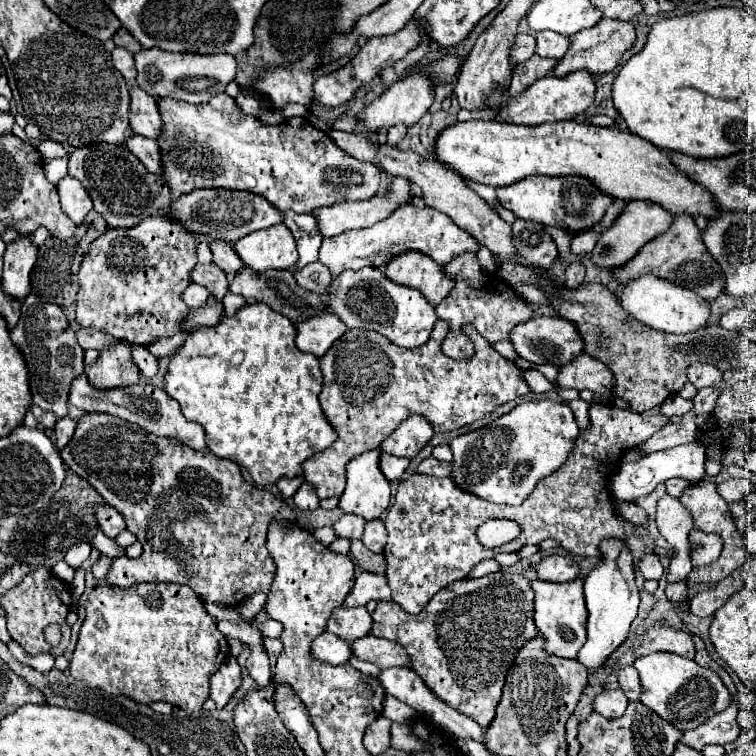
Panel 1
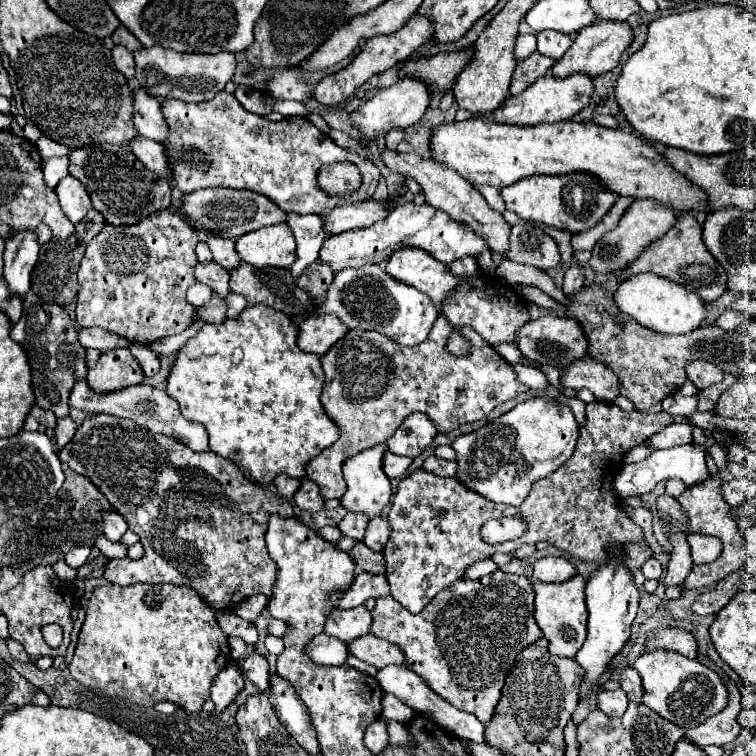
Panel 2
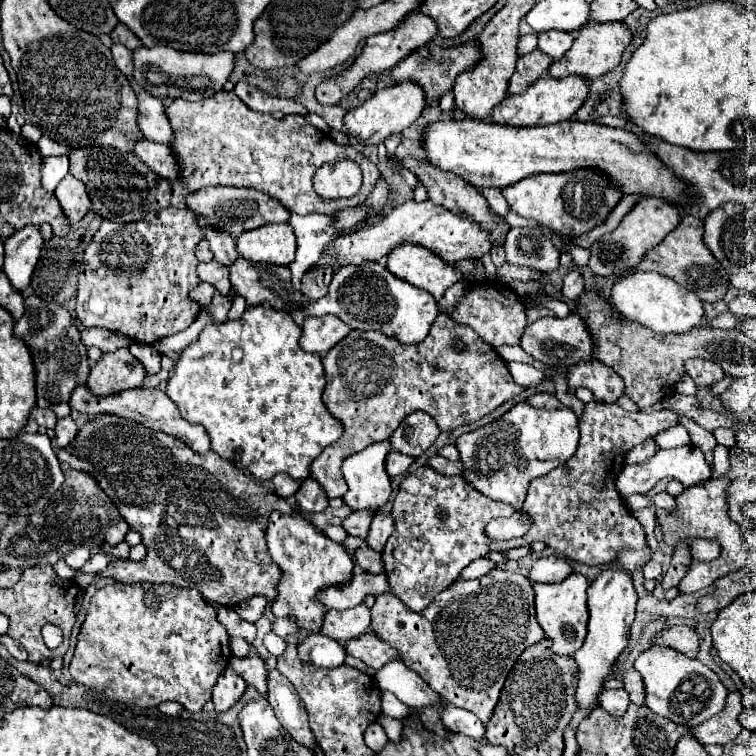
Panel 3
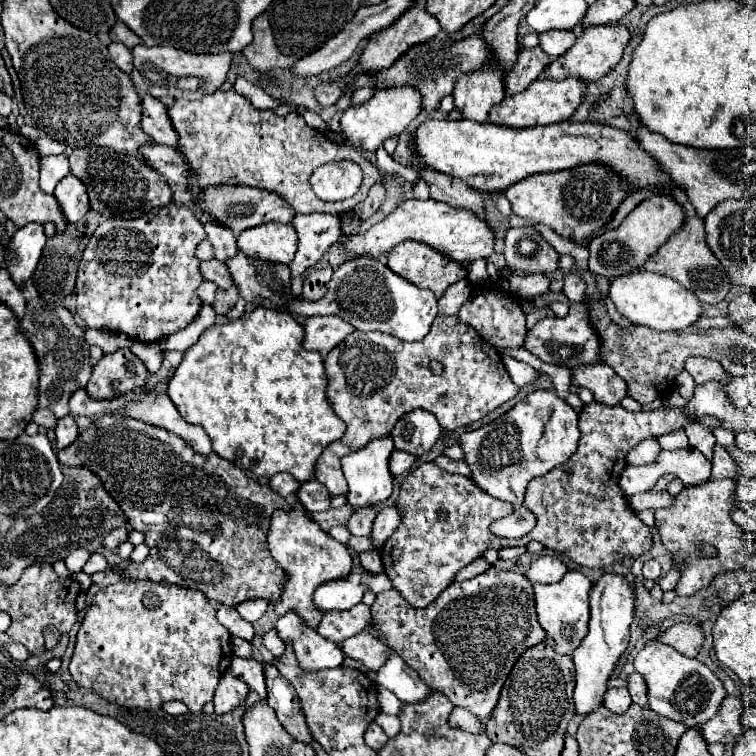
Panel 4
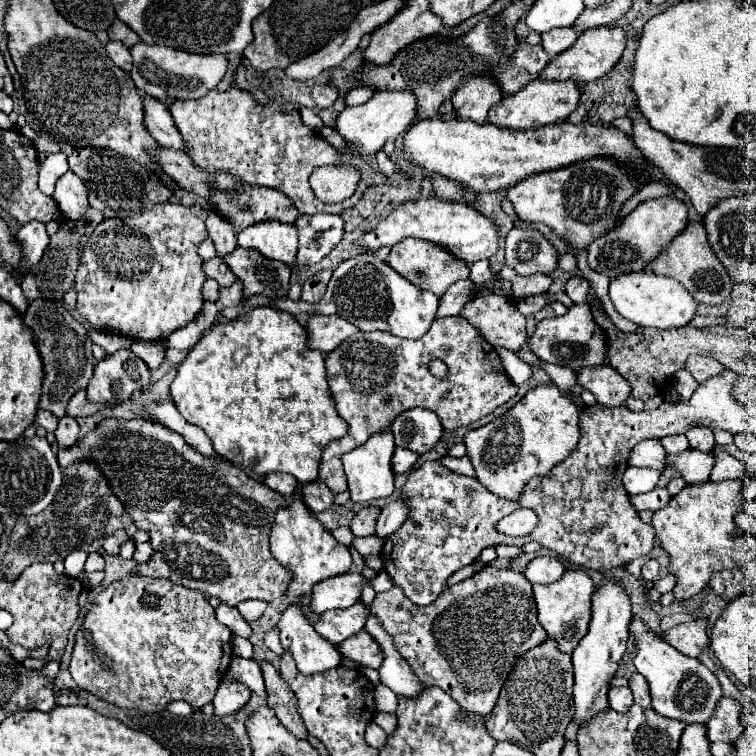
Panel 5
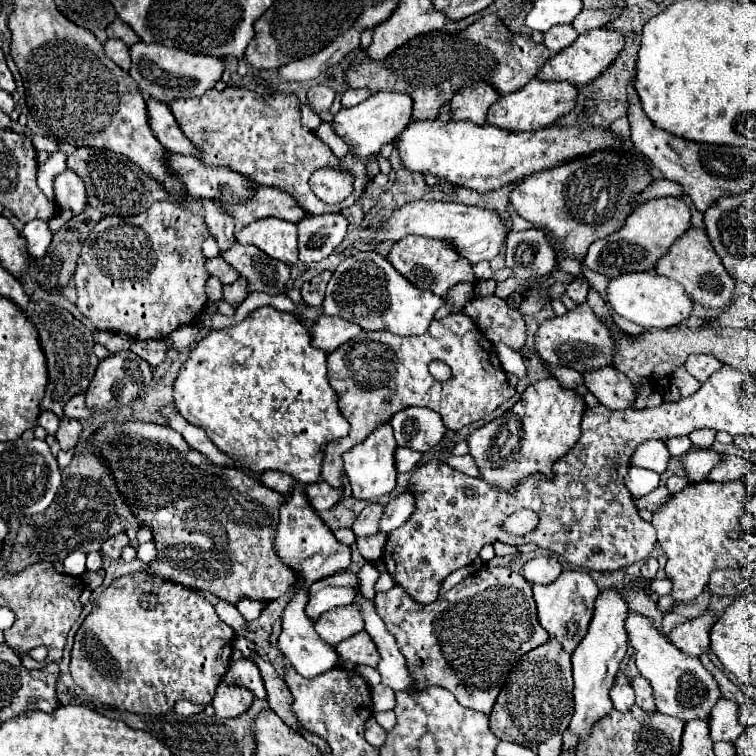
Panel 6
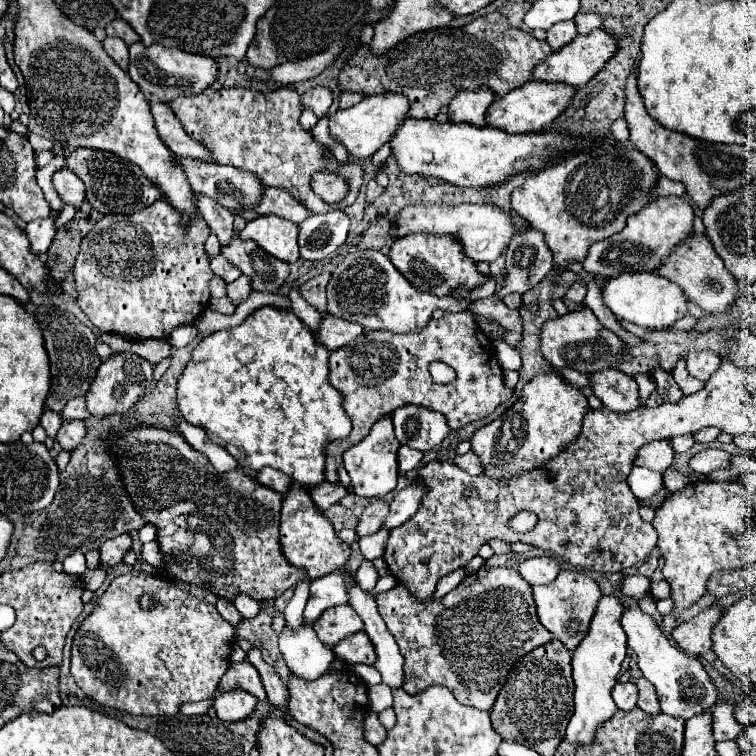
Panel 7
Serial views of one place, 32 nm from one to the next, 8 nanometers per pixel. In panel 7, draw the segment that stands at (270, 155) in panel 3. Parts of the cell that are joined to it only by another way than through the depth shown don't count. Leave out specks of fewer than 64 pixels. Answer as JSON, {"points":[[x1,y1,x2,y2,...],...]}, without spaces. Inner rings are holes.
{"points":[[208,88,208,90,204,90,198,96,176,98,170,104,170,108,174,110,176,118,184,126,186,134,190,138,194,138,196,142,200,142,204,148,210,150,214,164,216,162,218,164,230,164,234,168,252,172,254,176,258,176,258,180,264,186,274,186,274,188,282,188,282,190,290,192,312,214,324,214,324,212,330,212,330,210,344,210,346,206,354,204,354,200,356,200,356,196,360,192,362,176,364,176,362,164,356,158,352,158,352,156,348,158,346,166,338,164,338,160,334,156,328,156,328,148,324,144,316,142,314,136,300,126,300,122,298,122,300,120,300,96,296,94,296,90,284,88,284,90,262,94,262,92,254,92,254,90,246,90,246,88,222,88,222,90],[316,170,330,170,330,172,336,172,336,174,348,178,350,180,350,194,348,194,348,198,344,198,342,202,336,202,336,204,326,204,324,200,320,200,312,192,312,188,310,188,310,176]]}

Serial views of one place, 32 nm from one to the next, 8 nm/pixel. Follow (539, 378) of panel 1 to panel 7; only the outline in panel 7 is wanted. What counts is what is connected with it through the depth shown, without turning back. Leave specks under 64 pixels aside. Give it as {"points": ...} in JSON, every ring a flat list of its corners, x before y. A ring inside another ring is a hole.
{"points":[[502,340,494,342,494,348,496,348,496,356,498,356,504,370,514,370,514,372,522,370,522,358,520,358,518,350,514,350,512,346,508,346]]}

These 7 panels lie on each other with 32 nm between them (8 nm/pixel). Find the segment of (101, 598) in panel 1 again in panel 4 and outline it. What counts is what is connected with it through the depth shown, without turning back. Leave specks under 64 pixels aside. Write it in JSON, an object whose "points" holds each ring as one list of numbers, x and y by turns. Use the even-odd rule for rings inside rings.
{"points":[[120,580,114,586,106,586,102,588,94,598,92,604,86,612,86,618,78,630,78,642,74,648,74,656,70,660,70,674,76,680,76,684,90,688,94,692,98,692,100,696,104,696,110,702,116,702,120,706,138,706,142,710,158,710,160,704,168,702,168,700,178,700,184,702,188,706,190,712,200,712,202,706,206,702,212,700,214,690,218,686,220,676,228,670,228,664,232,660,232,644,230,644,230,632,216,620,216,608,210,604,210,600,196,590,190,588,180,588,168,582,150,582,150,580]]}

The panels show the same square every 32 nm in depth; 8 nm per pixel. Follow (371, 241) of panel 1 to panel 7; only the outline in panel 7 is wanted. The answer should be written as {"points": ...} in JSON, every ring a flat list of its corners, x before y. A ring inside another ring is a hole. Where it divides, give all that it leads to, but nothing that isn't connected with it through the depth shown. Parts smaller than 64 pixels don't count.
{"points":[[410,204,398,212,394,218,394,238,402,238,406,234,434,234,434,236,456,236,464,248,464,254,474,262,492,262,506,248,508,242,518,230,512,224,510,214,502,212,496,206,486,204]]}

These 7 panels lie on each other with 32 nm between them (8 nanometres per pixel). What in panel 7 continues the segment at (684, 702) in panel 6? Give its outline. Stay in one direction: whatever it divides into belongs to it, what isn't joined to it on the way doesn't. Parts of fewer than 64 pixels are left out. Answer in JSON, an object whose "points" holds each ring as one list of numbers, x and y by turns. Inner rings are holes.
{"points":[[626,606,622,616,622,628,626,630,628,646,634,650,638,658,638,668,642,676,650,680,652,686,656,688,658,704,664,714,688,720,696,714,704,714,716,704,718,690,708,672,704,670,704,666,700,664,700,660,690,658,680,648,674,648,670,640,662,634,662,630,656,626,652,616,638,610,638,606]]}

